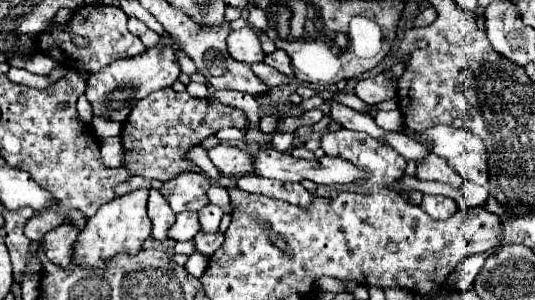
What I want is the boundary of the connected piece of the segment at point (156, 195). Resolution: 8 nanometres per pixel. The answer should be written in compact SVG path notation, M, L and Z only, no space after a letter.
M154 188L150 190L150 198L148 198L148 216L152 220L152 238L166 242L168 230L176 222L176 214L170 210L166 198Z

